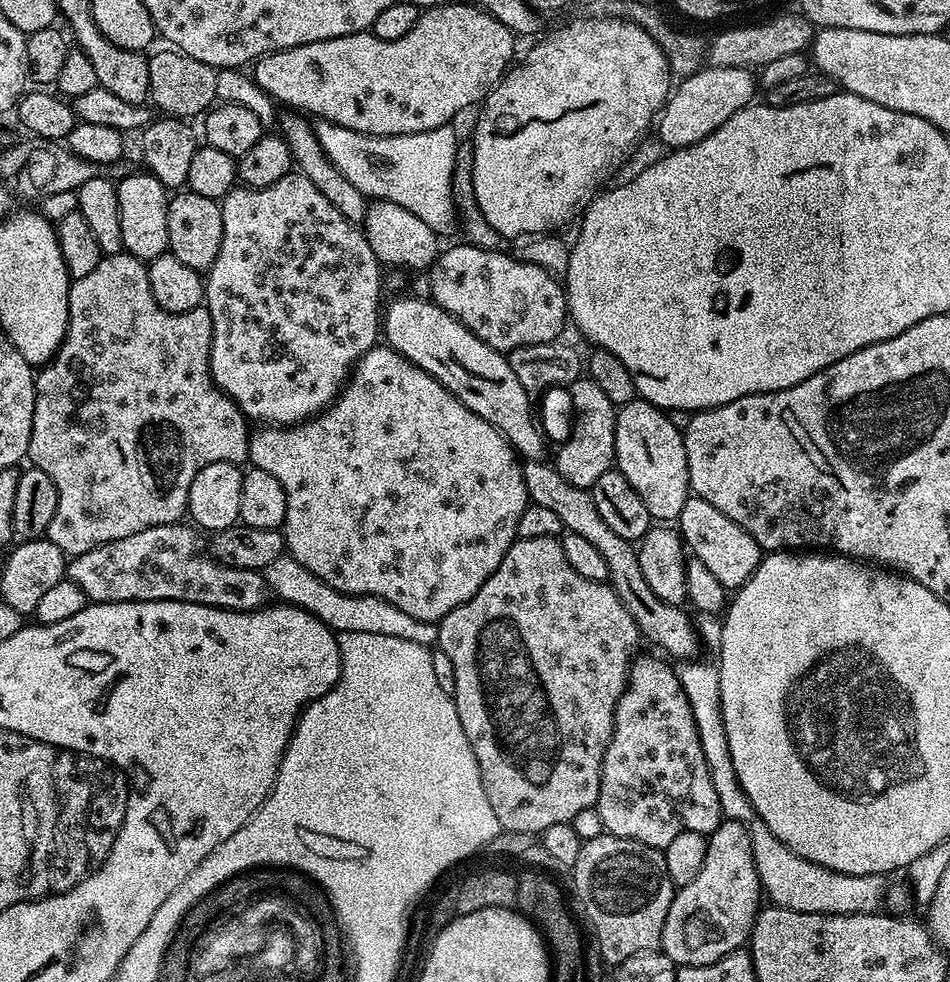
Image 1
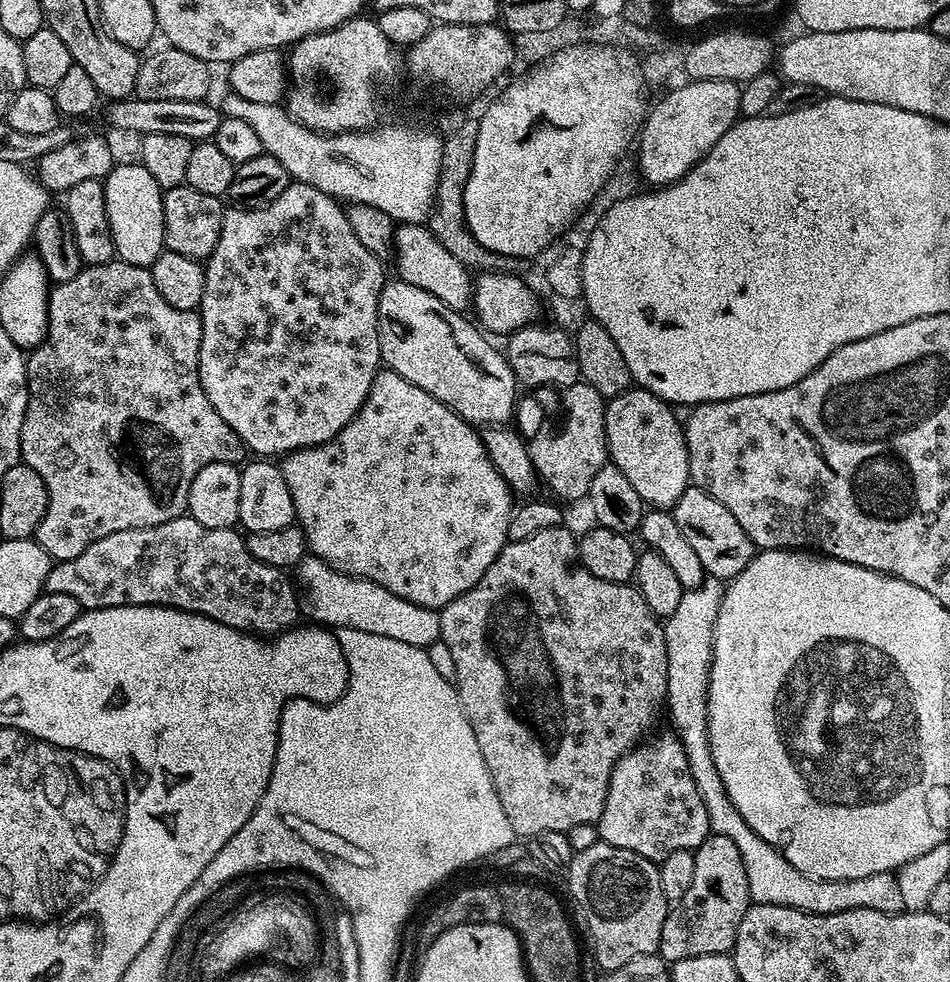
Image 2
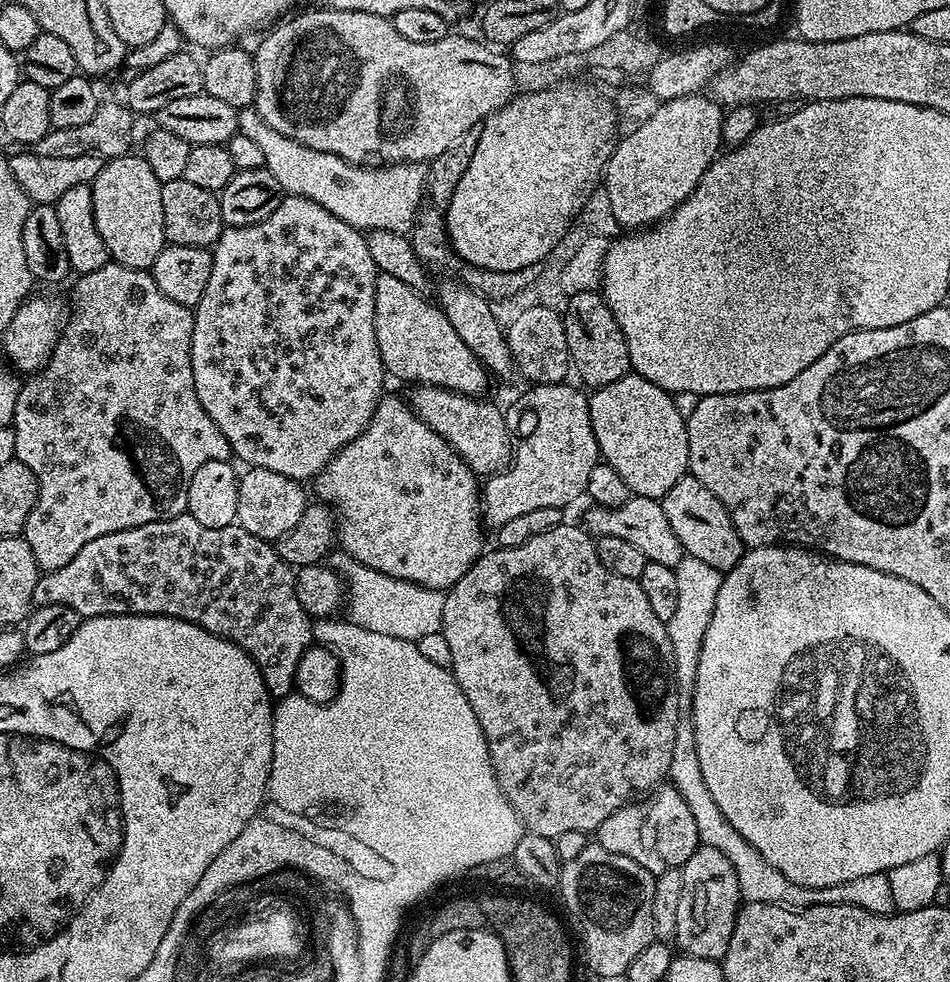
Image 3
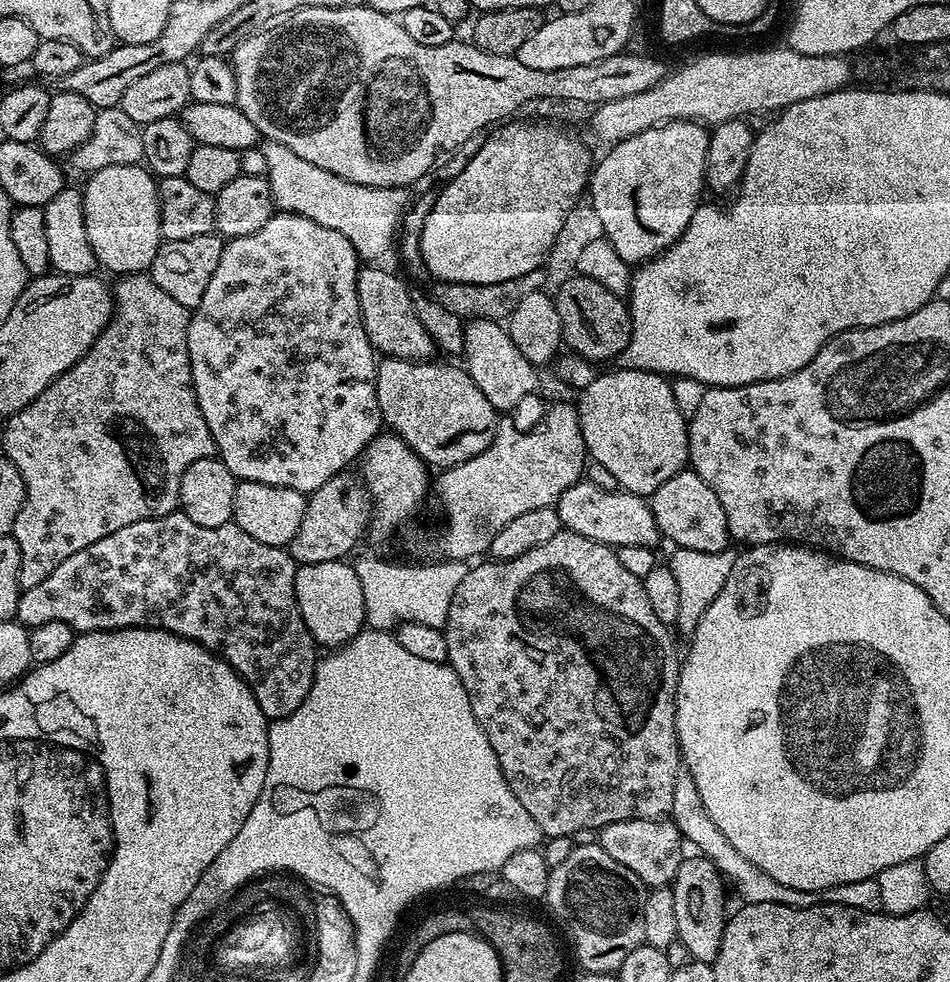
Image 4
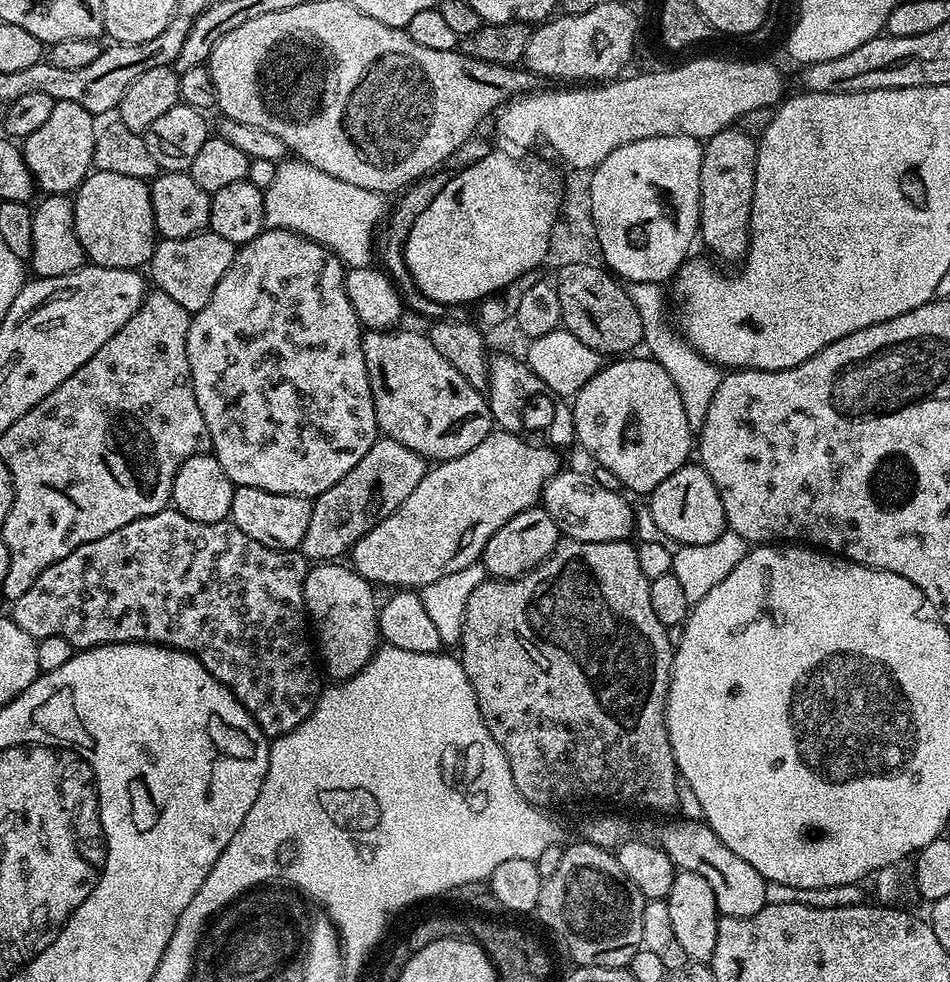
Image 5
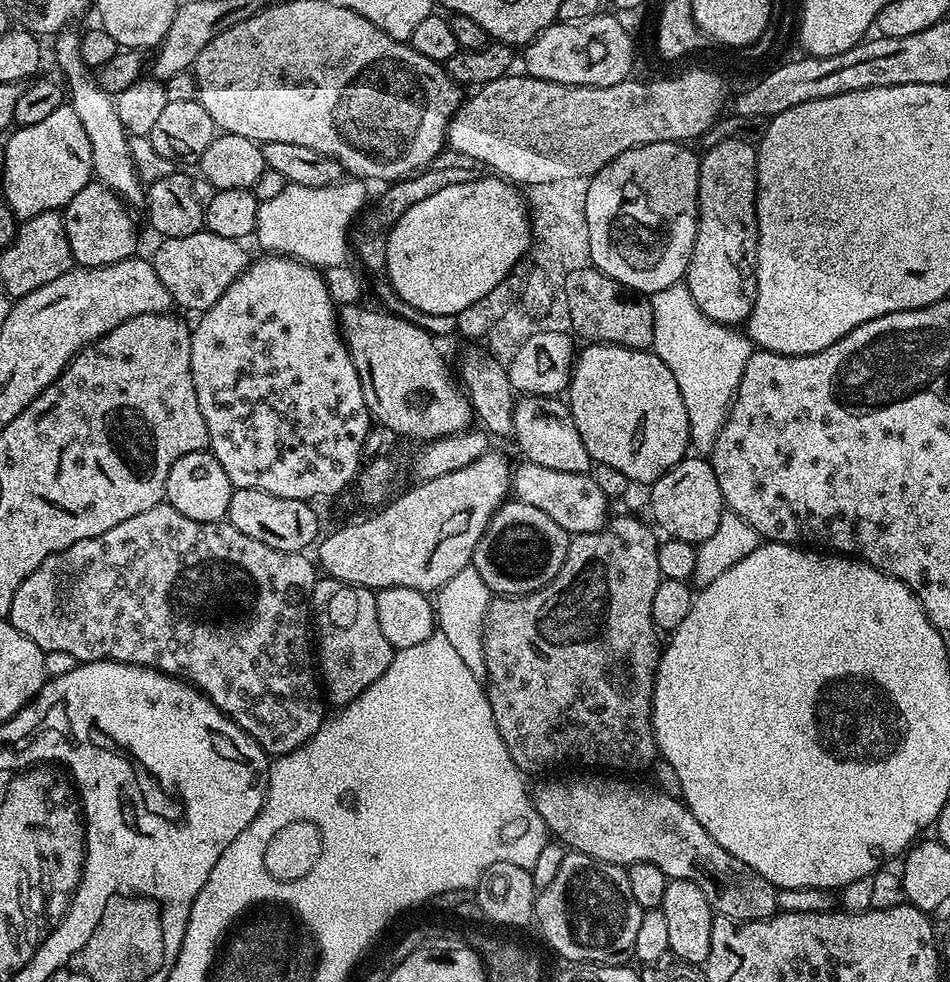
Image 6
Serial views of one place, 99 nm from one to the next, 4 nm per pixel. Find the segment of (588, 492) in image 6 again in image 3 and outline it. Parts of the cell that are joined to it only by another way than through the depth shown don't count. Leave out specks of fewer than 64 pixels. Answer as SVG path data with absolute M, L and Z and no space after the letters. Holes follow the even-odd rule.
M629 495L622 506L613 508L589 507L582 524L593 537L609 536L610 538L623 538L642 550L642 554L654 562L662 562L662 566L670 566L676 569L685 558L685 550L682 542L678 542L678 534L670 527L670 522L664 513L663 503L659 499L650 496Z

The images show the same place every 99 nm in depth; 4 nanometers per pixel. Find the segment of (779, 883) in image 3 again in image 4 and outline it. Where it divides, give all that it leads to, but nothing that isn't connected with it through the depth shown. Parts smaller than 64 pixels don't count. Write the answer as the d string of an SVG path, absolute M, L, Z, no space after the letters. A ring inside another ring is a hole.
M682 774L678 778L678 782L674 782L674 806L670 818L678 826L681 837L689 845L692 843L696 847L693 849L699 855L705 856L710 862L714 862L714 866L725 881L728 881L731 887L732 884L736 887L736 892L741 896L741 901L744 904L774 902L775 904L785 904L795 908L809 908L823 900L823 903L826 904L857 908L863 912L878 912L882 909L881 891L878 890L876 878L839 884L833 888L827 888L822 896L819 892L803 892L774 882L774 878L770 878L770 874L766 874L766 870L758 870L758 866L754 866L746 858L742 858L742 854L738 854L738 850L734 850L734 846L730 846L730 838L726 838L726 834L722 834L722 830L718 830L718 826L714 826L710 814L706 814L706 806L702 806L698 786L694 786L694 778L690 775Z

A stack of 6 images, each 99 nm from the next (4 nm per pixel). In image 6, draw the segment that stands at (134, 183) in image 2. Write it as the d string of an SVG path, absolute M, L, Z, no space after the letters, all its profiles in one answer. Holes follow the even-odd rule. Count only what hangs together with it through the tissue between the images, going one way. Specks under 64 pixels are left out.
M90 182L82 186L82 190L78 190L62 210L73 261L79 267L90 268L133 259L137 255L136 224L128 212L131 212L129 205L104 184Z

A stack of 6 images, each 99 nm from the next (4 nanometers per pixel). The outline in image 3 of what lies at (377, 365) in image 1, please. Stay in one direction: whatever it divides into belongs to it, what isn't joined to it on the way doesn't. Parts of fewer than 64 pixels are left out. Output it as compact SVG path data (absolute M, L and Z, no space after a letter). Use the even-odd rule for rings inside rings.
M381 395L380 400L376 404L374 414L370 418L370 422L364 428L364 432L358 434L358 438L354 438L354 442L347 444L315 476L315 499L319 503L327 504L334 509L334 540L346 554L352 555L354 559L357 559L364 566L373 567L374 570L381 571L382 574L390 575L391 578L402 579L407 583L414 583L418 587L447 590L455 586L458 578L462 578L462 574L466 574L466 570L470 570L470 566L480 557L486 548L486 545L484 545L484 532L486 533L486 528L482 523L482 496L478 491L478 480L467 466L460 461L456 451L439 434L434 430L430 430L426 426L426 422L422 422L422 418L418 418L405 401L403 404L398 397L388 395Z

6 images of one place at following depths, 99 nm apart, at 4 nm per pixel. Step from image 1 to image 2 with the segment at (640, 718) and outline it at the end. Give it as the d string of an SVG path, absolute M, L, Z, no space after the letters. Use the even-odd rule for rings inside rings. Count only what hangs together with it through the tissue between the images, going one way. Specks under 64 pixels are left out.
M675 735L649 739L617 760L607 788L606 806L597 820L597 837L605 844L632 850L647 860L665 860L674 850L694 850L710 834L706 804L694 786L686 754Z

